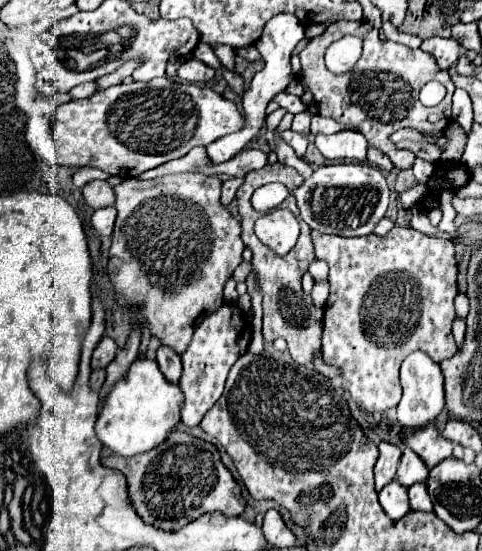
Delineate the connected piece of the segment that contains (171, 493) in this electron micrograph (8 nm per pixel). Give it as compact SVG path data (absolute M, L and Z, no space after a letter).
M174 430L158 448L138 454L134 458L108 456L102 458L108 468L118 468L128 480L128 492L136 512L144 522L162 530L180 530L190 520L206 512L224 512L226 516L240 516L246 500L230 470L222 464L214 444L202 442L182 430Z

